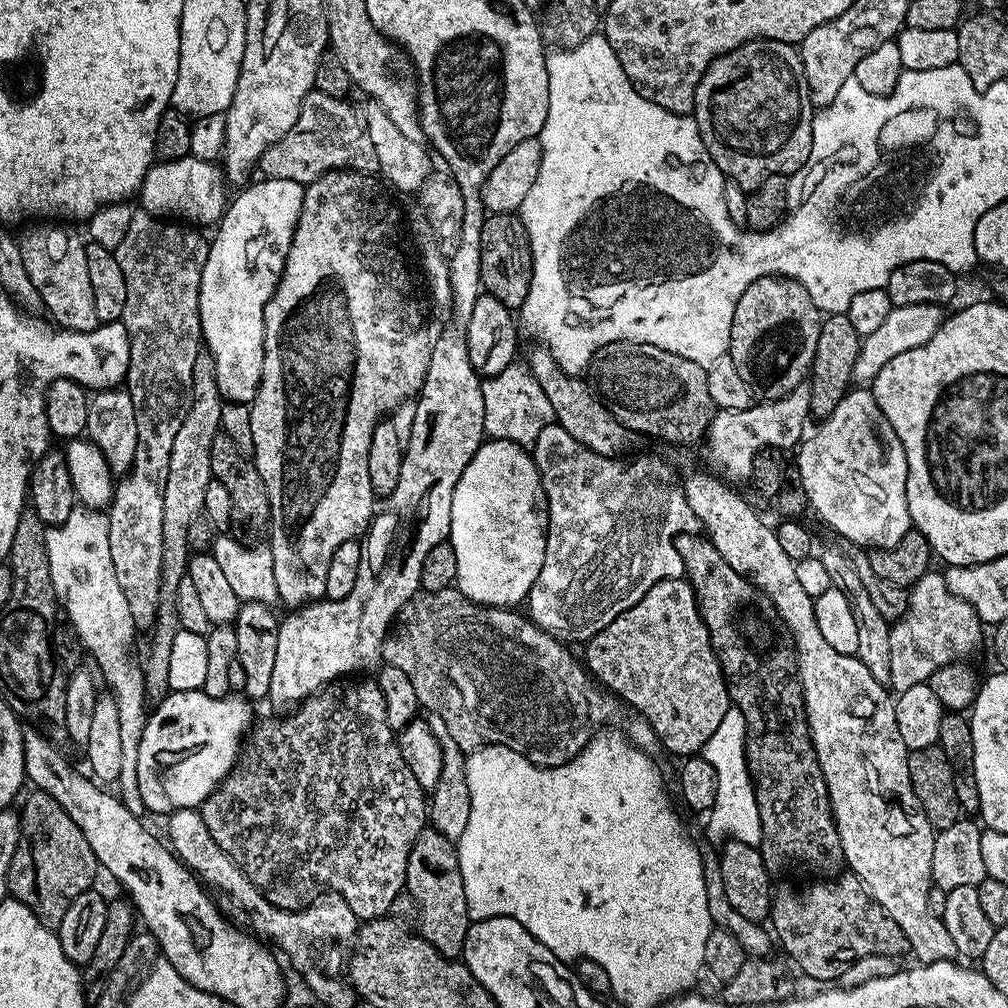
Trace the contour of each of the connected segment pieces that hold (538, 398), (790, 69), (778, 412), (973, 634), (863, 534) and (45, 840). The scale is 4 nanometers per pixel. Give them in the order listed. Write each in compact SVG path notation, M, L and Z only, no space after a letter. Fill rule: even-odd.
M513 364L501 374L485 377L483 386L484 431L491 439L514 441L533 447L546 426L556 422L554 408L525 365Z
M751 40L745 44L740 44L734 50L730 50L726 54L719 56L718 59L708 67L706 74L698 82L694 119L698 130L702 134L702 142L710 154L710 158L718 166L718 170L722 170L727 179L738 182L738 186L742 186L745 190L762 186L762 182L766 182L766 178L770 178L771 176L791 177L792 173L797 172L797 170L806 163L810 158L810 150L812 149L813 115L814 105L808 93L808 80L804 76L804 67L800 61L800 54L799 51L790 44L774 42L773 40Z
M805 382L794 386L794 390L780 400L756 402L741 412L717 411L706 433L707 443L712 443L717 458L734 475L747 477L754 466L754 458L762 449L795 449L805 439L804 427L811 417L811 392L811 383Z
M930 570L917 584L912 585L908 592L908 609L899 620L891 625L891 630L888 680L894 682L900 676L900 668L931 670L947 664L967 661L969 659L967 656L979 646L986 628L978 618L976 608L970 606L970 602L962 602L958 594L950 594L950 586L946 586L943 571Z
M853 387L838 402L834 412L818 425L820 429L813 436L811 433L795 453L796 468L800 471L798 482L804 488L809 509L816 511L842 539L856 544L852 546L864 550L898 546L905 534L913 531L906 498L906 450L902 450L902 442L894 434L894 426L890 426L886 414L882 414L874 394L867 387Z
M39 790L29 791L29 796L24 800L24 809L19 809L20 817L20 841L18 848L14 850L14 858L10 858L10 870L8 871L8 891L11 899L30 906L30 910L47 928L59 929L66 910L70 910L70 902L78 898L78 894L89 891L96 880L98 865L94 850L90 850L90 842L86 842L86 834L74 826L74 818L50 798L50 794Z

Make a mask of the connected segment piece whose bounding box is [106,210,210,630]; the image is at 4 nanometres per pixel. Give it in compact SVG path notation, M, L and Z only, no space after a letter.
M136 210L126 238L114 250L127 286L122 323L132 345L126 387L138 418L138 450L131 472L115 485L106 515L114 574L118 574L118 586L126 594L134 622L144 630L151 629L160 605L162 510L170 446L174 446L178 426L188 413L194 358L202 351L200 287L210 240L196 232L195 227L165 222Z

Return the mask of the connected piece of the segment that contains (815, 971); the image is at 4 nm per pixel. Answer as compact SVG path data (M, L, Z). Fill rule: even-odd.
M844 872L831 880L814 884L799 895L788 886L773 893L769 916L773 935L808 977L828 984L837 981L858 958L900 958L909 953L901 927L882 910L859 878Z

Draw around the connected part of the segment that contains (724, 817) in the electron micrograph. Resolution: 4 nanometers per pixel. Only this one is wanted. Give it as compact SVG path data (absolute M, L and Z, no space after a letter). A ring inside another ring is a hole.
M730 706L726 710L726 718L722 718L718 730L710 734L702 749L704 760L710 762L710 766L714 766L714 774L718 774L718 793L714 806L708 813L710 820L706 824L706 836L712 843L717 843L716 845L731 839L756 847L759 847L761 842L761 815L758 814L756 789L752 784L746 742L746 718L742 718L736 707Z

